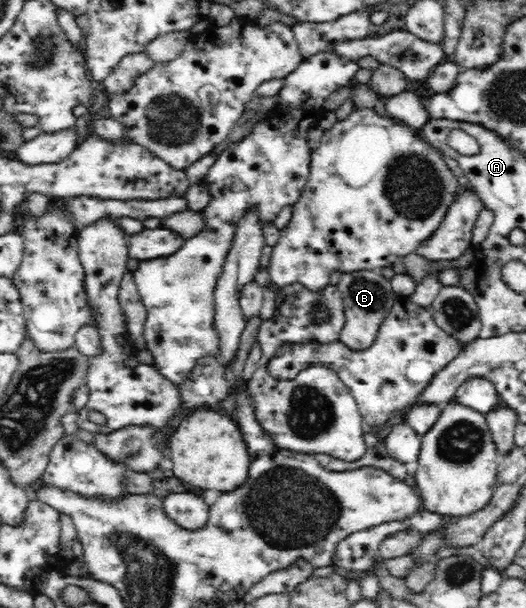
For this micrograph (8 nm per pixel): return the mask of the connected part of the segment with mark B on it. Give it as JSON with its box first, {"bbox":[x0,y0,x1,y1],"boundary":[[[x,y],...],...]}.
{"bbox":[336,270,399,350],"boundary":[[[376,270],[344,272],[336,284],[344,306],[345,324],[340,332],[340,341],[353,350],[365,350],[373,344],[379,324],[388,316],[399,296],[391,288],[390,279]]]}

